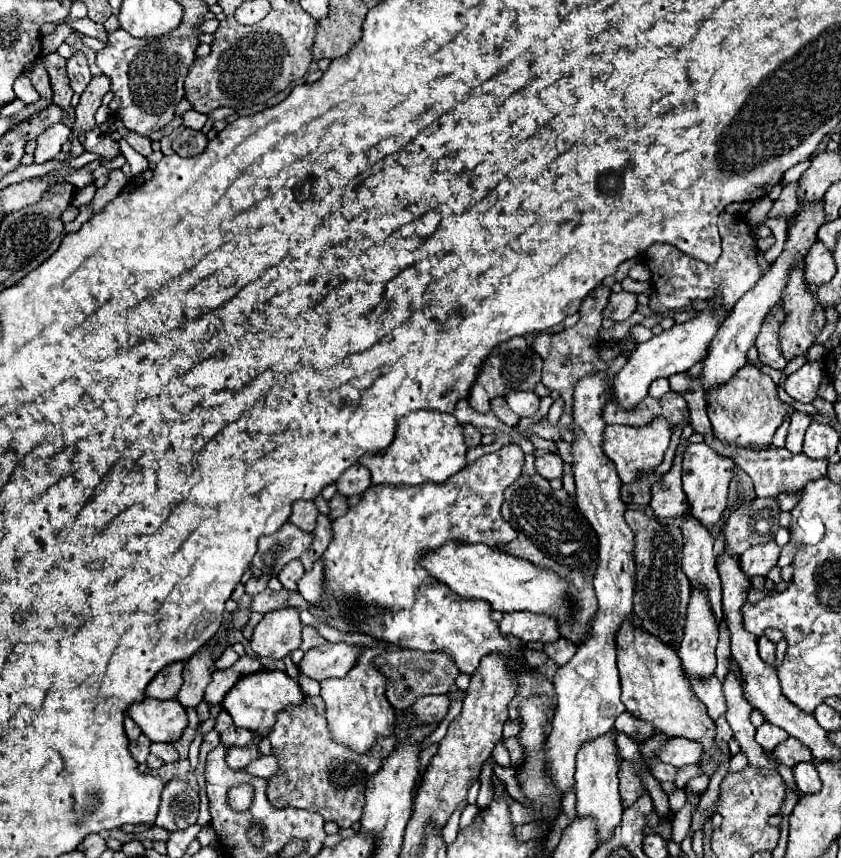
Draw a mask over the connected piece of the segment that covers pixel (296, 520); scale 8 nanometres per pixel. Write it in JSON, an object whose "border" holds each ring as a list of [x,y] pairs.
{"border":[[[296,501],[292,507],[292,515],[290,515],[290,523],[294,523],[296,527],[300,527],[302,531],[312,533],[316,527],[316,519],[318,519],[320,511],[316,507],[314,501]]]}

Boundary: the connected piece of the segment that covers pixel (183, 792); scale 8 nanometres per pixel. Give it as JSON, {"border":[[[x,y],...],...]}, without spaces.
{"border":[[[172,779],[162,791],[160,811],[156,825],[172,831],[186,829],[198,819],[198,791],[194,791],[186,781]]]}

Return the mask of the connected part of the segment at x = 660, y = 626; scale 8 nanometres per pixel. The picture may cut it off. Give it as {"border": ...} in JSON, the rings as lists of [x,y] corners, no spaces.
{"border":[[[626,511],[624,517],[636,537],[634,613],[642,619],[642,627],[650,635],[660,637],[664,643],[680,641],[686,621],[686,605],[690,599],[690,581],[682,571],[682,533],[676,525],[660,523],[644,511]]]}

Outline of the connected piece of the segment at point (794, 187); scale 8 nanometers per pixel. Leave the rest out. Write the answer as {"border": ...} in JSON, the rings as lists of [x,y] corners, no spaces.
{"border":[[[798,181],[784,185],[782,195],[780,195],[780,199],[772,205],[768,217],[776,217],[776,215],[790,217],[790,215],[796,211],[796,207],[798,207],[798,189],[800,189]]]}

